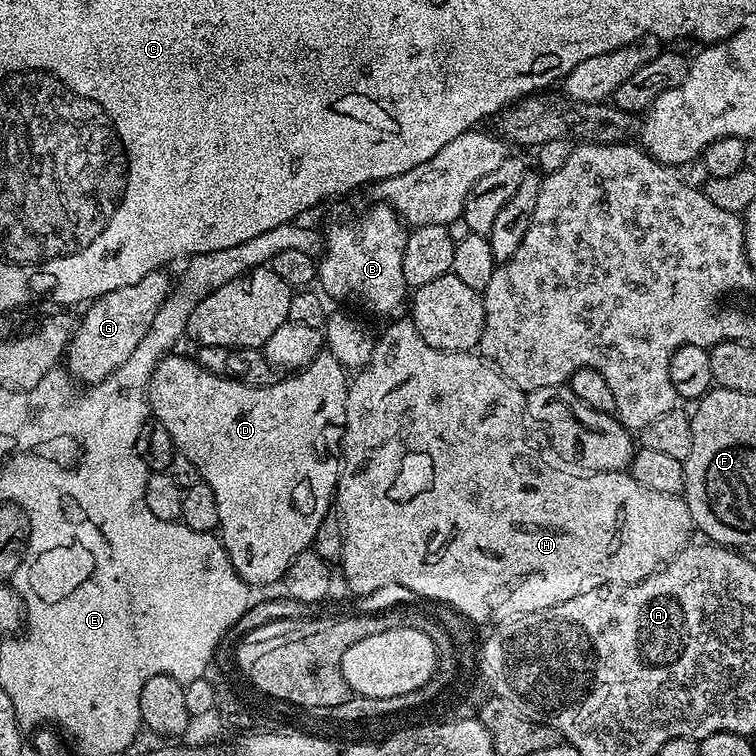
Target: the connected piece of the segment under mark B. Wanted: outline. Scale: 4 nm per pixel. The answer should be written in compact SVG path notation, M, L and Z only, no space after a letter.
M376 202L357 224L348 220L345 224L330 225L323 241L324 250L318 257L318 284L321 284L319 287L325 297L333 296L344 304L353 304L368 312L392 312L403 300L405 303L409 287L406 278L402 278L402 254L408 241L408 232L402 217L391 206Z

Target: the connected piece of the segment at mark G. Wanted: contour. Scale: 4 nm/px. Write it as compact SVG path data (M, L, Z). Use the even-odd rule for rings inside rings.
M161 270L146 274L146 278L134 282L134 286L110 290L83 309L84 317L75 325L66 353L66 371L73 381L80 383L81 380L84 386L101 384L134 354L138 342L142 342L142 334L150 330L150 322L154 322L174 287L173 277L171 280L166 273Z

